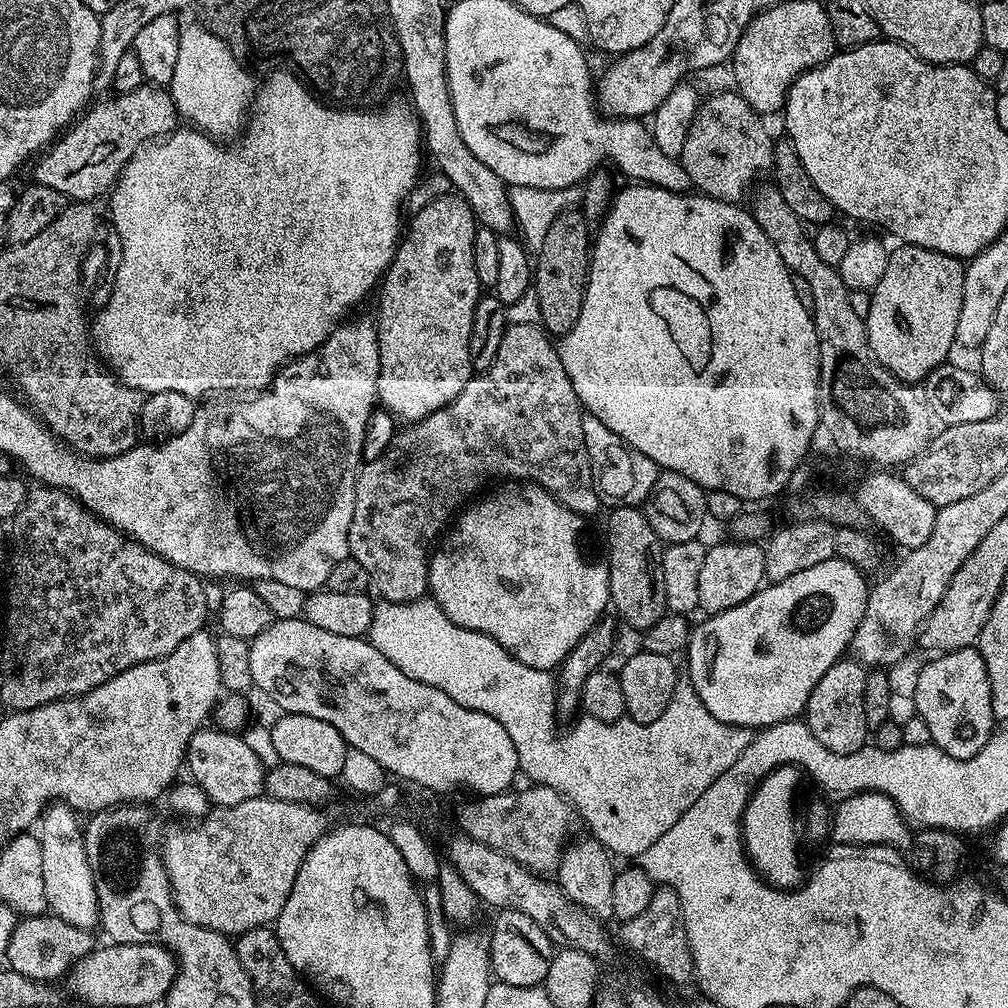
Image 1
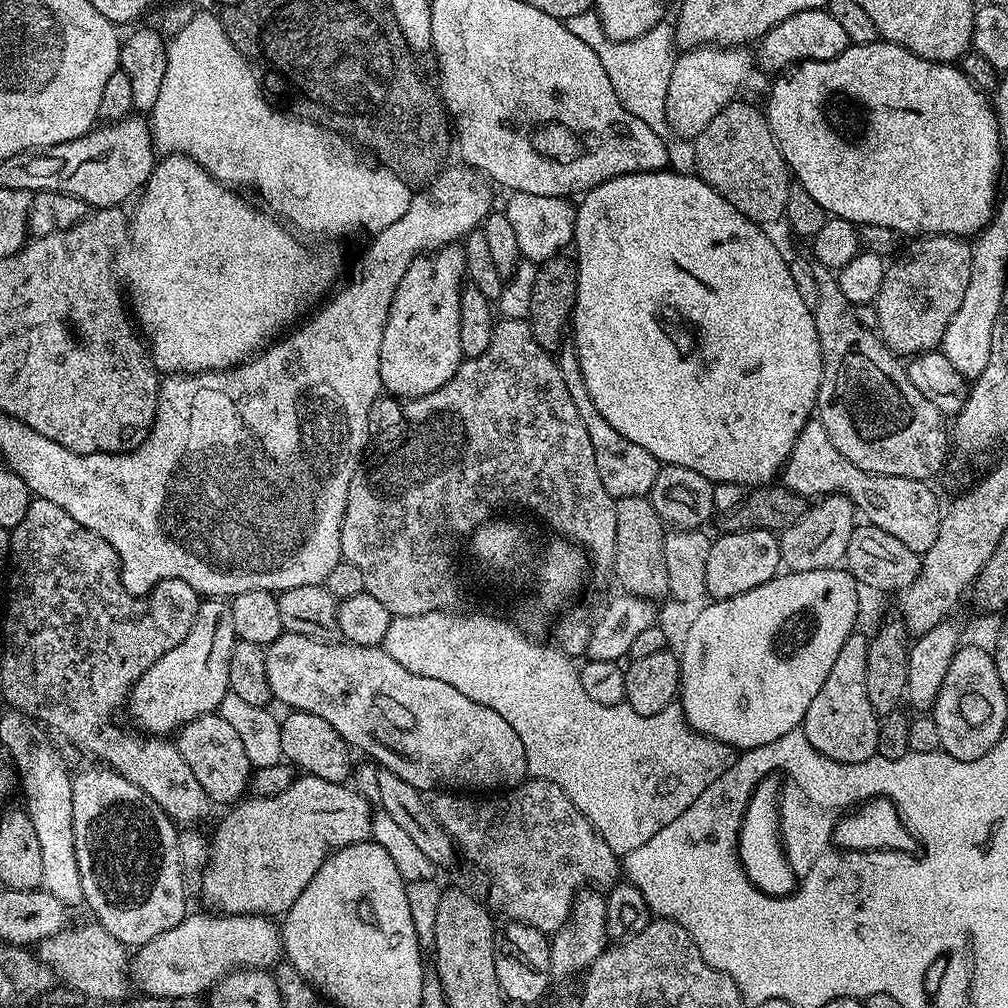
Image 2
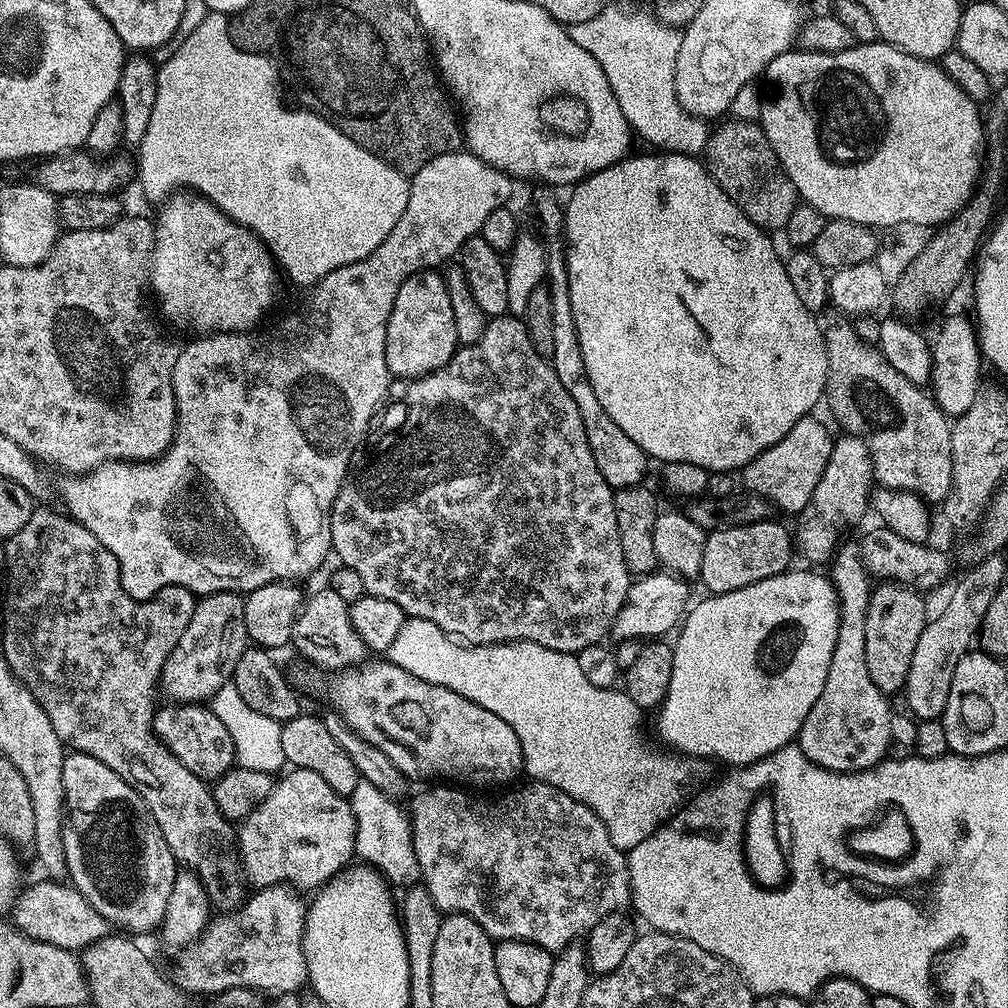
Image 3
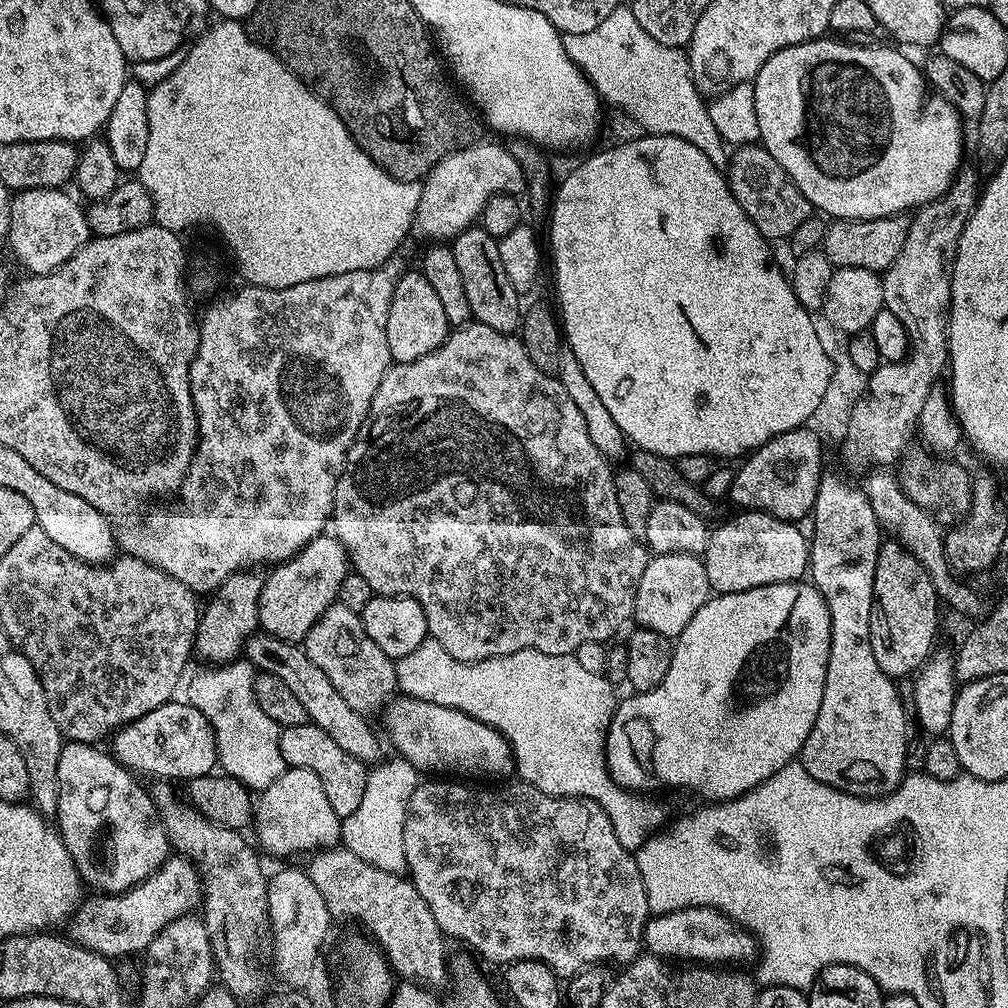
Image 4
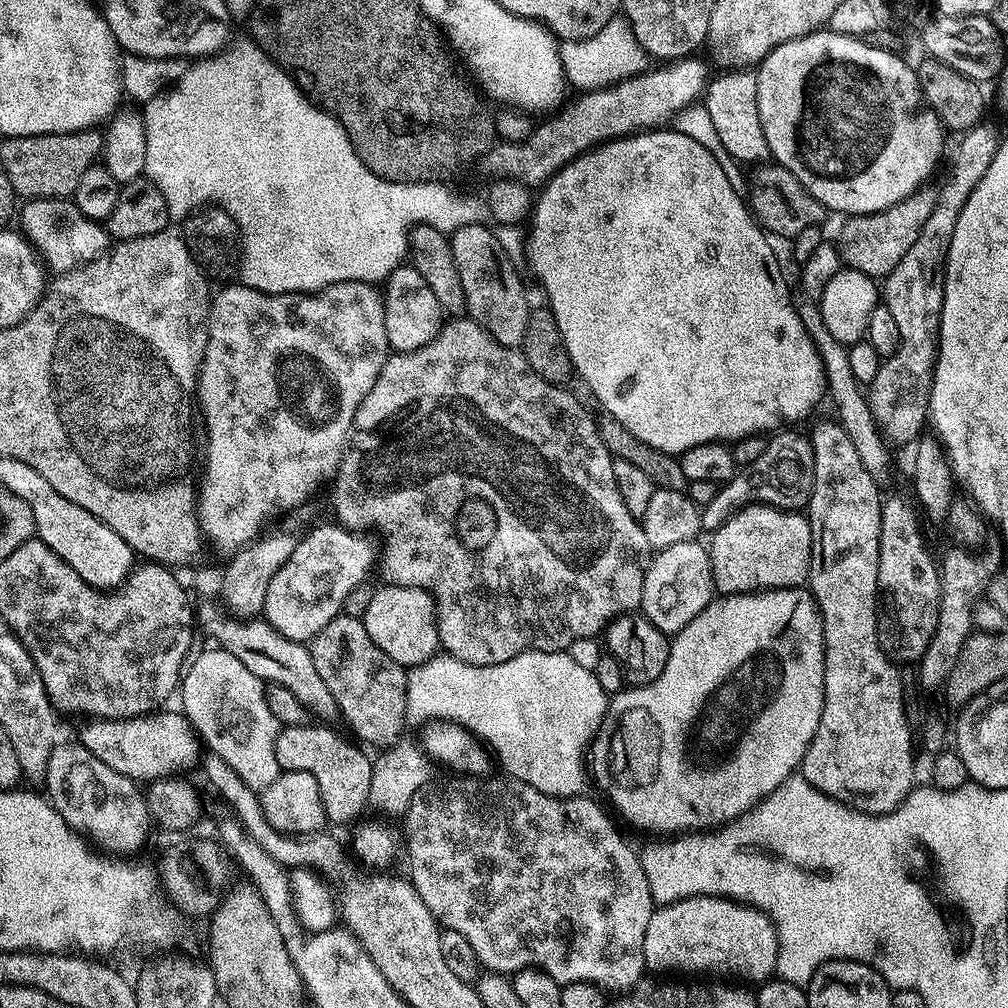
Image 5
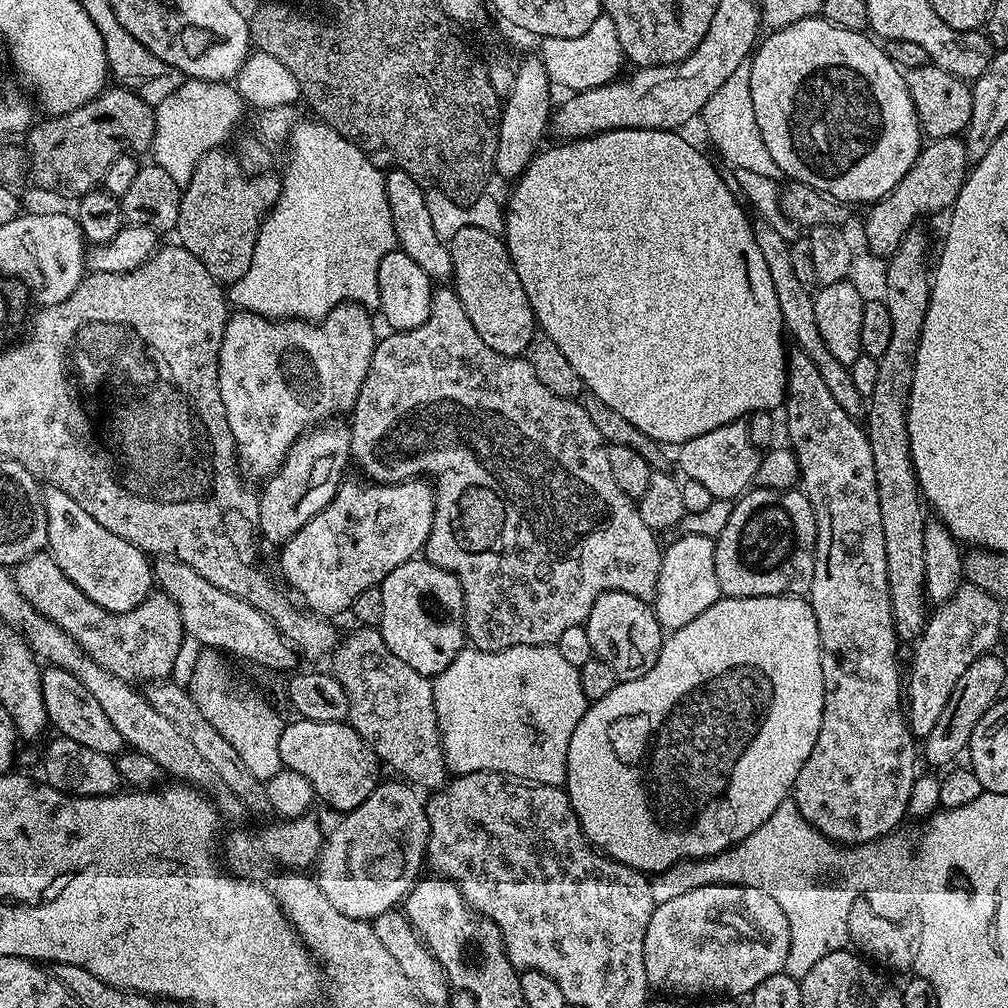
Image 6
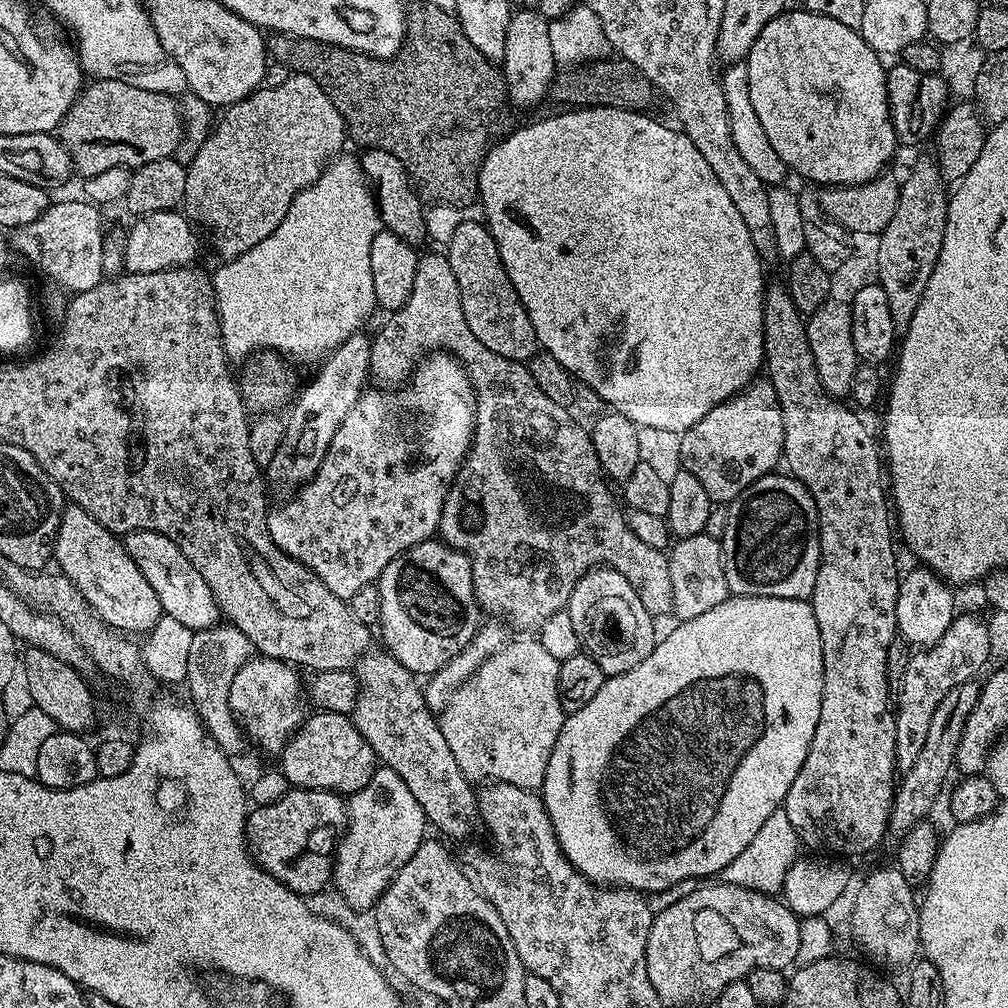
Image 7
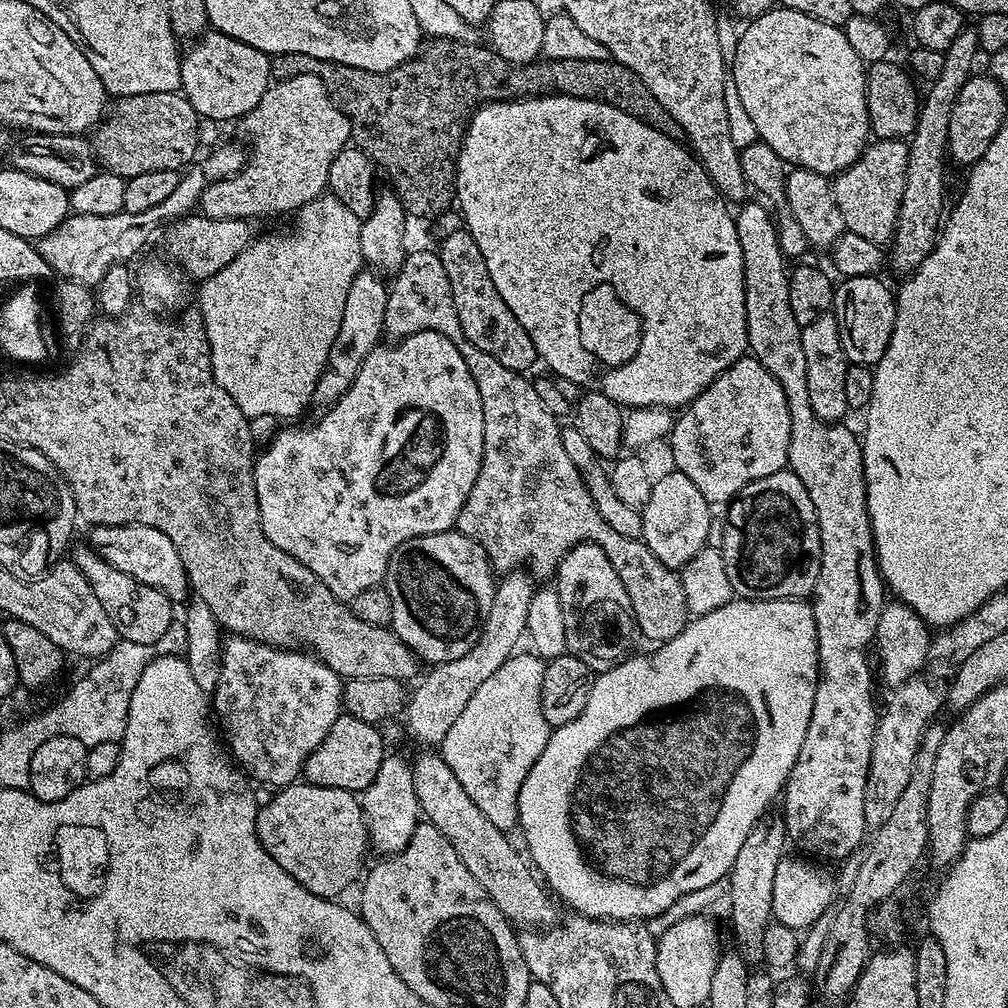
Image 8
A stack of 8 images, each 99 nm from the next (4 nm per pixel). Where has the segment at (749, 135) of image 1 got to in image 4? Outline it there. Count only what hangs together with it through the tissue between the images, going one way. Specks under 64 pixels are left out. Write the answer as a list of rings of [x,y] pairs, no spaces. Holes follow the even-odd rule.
[[[759,143],[737,147],[731,153],[726,175],[738,206],[746,210],[750,222],[754,222],[754,226],[769,242],[787,241],[794,230],[798,230],[798,226],[802,226],[802,222],[813,215],[812,204],[802,194],[802,190],[798,190],[786,170],[782,170],[782,166],[774,162],[774,154],[767,152]]]

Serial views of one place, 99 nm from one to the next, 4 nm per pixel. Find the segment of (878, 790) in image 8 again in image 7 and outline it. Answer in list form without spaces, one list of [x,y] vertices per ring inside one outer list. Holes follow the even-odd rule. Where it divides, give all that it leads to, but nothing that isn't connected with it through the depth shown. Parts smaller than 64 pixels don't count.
[[[960,614],[953,619],[942,638],[909,658],[904,677],[900,680],[900,693],[894,696],[896,766],[901,773],[907,774],[914,766],[930,730],[930,718],[934,718],[934,710],[938,710],[942,698],[950,694],[955,684],[973,679],[977,675],[975,672],[989,662],[990,650],[987,623],[976,616]]]

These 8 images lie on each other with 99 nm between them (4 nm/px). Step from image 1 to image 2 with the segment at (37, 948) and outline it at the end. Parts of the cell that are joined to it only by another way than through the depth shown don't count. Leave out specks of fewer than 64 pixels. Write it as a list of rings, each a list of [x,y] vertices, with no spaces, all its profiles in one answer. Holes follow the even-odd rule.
[[[89,922],[89,924],[80,924],[69,926],[54,934],[50,938],[42,940],[38,944],[38,955],[40,963],[48,967],[53,977],[57,981],[62,980],[63,985],[72,989],[74,993],[81,997],[89,996],[92,1000],[110,1000],[110,1002],[125,1001],[130,996],[130,952],[124,941],[114,938],[110,930],[106,930],[101,924]]]

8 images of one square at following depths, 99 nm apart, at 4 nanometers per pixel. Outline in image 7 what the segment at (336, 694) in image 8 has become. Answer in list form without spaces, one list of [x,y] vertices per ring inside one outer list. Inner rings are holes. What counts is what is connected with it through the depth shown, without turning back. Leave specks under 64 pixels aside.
[[[252,658],[243,665],[230,686],[228,707],[243,734],[251,743],[268,752],[279,753],[306,720],[302,676],[293,665],[282,660]]]

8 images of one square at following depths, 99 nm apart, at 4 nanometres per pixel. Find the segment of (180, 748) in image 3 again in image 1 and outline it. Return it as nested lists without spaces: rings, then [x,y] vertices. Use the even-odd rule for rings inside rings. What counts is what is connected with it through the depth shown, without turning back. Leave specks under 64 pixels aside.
[[[201,726],[190,738],[186,772],[195,784],[206,790],[213,805],[221,808],[233,808],[242,802],[259,800],[264,792],[266,767],[258,755],[250,750],[243,735],[224,732],[215,726]]]

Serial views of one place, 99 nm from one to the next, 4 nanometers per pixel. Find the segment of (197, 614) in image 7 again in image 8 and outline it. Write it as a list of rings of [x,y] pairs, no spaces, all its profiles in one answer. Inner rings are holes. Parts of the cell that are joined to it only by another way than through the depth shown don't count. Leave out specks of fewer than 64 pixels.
[[[97,524],[91,531],[87,543],[103,560],[110,562],[110,566],[122,570],[122,574],[130,574],[130,578],[146,586],[157,588],[173,602],[187,601],[190,585],[180,551],[162,530],[141,524]]]

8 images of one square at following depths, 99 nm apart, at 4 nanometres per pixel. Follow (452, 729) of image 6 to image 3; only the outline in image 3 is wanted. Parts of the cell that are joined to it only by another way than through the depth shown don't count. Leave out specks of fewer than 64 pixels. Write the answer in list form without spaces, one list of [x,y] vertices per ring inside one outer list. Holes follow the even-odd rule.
[[[408,618],[398,632],[398,638],[390,642],[386,659],[406,670],[406,674],[422,678],[422,682],[454,690],[454,694],[462,694],[462,698],[490,710],[490,714],[498,714],[498,718],[502,718],[502,722],[518,734],[524,755],[524,772],[532,775],[529,777],[533,781],[548,784],[593,808],[598,818],[602,818],[614,846],[626,854],[638,846],[638,842],[646,842],[650,834],[683,812],[693,797],[703,792],[713,779],[713,765],[707,760],[677,754],[672,750],[665,751],[665,756],[659,756],[654,749],[647,748],[640,737],[642,710],[639,706],[619,687],[599,688],[592,685],[583,676],[573,653],[550,650],[529,640],[469,646],[447,636],[441,628],[434,626],[434,622]]]

